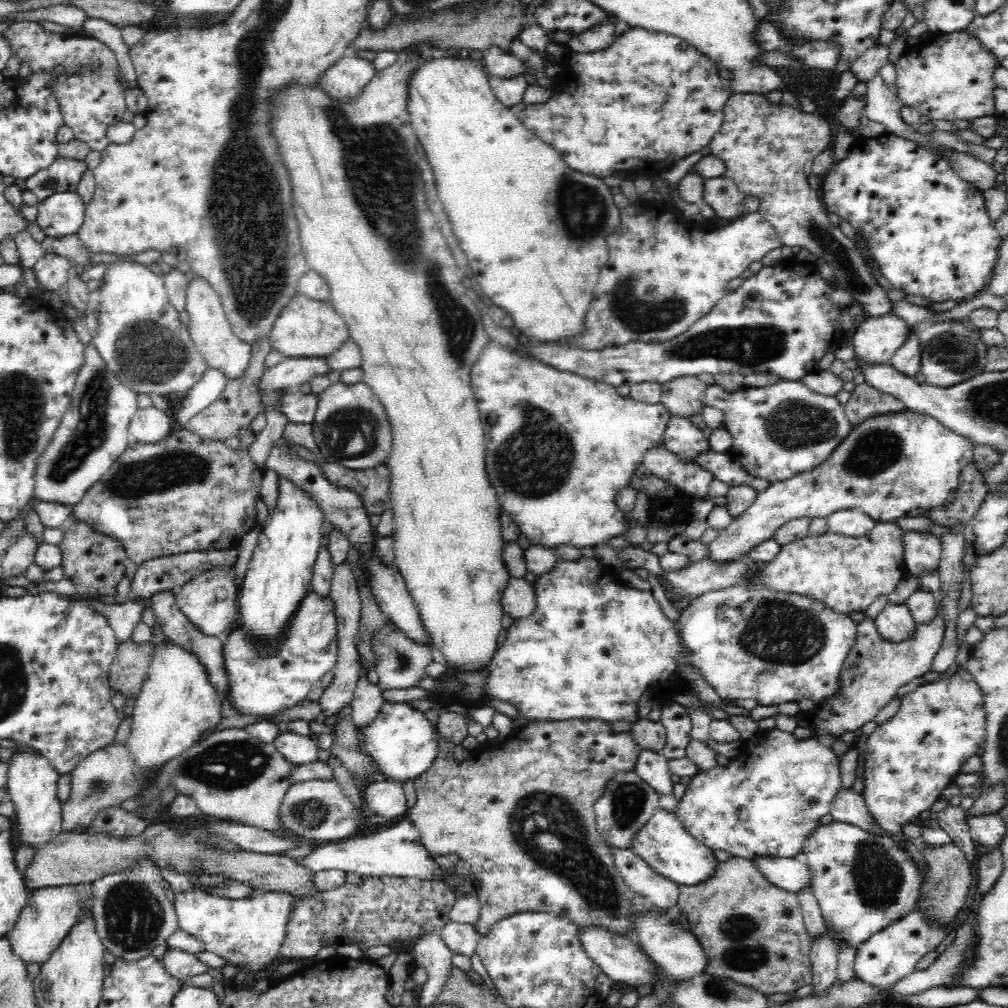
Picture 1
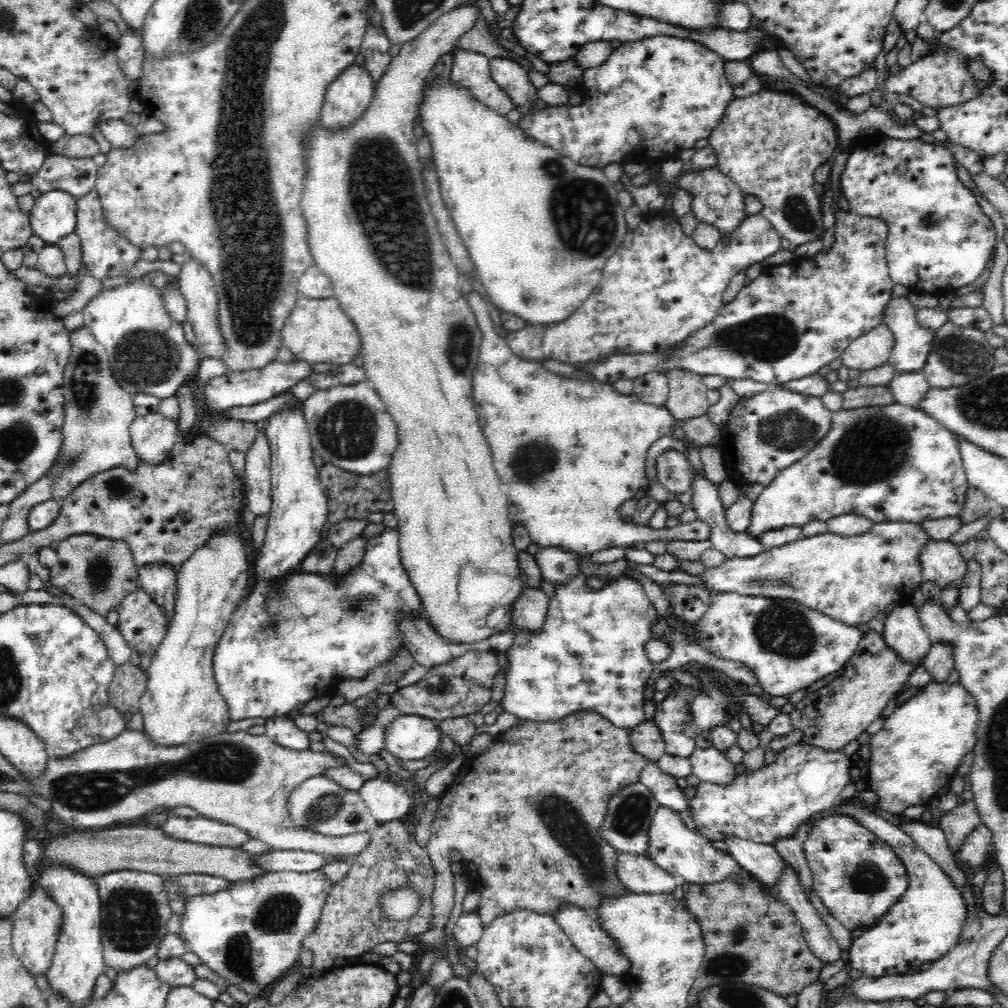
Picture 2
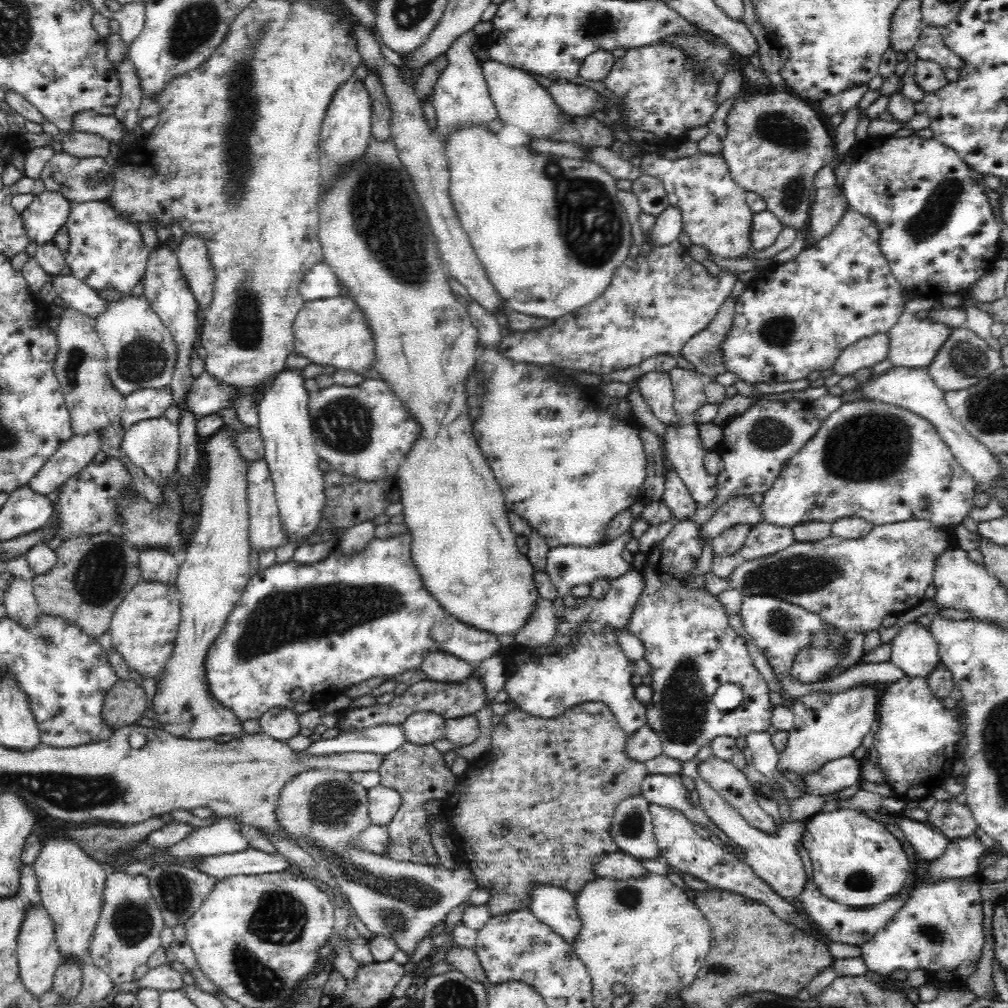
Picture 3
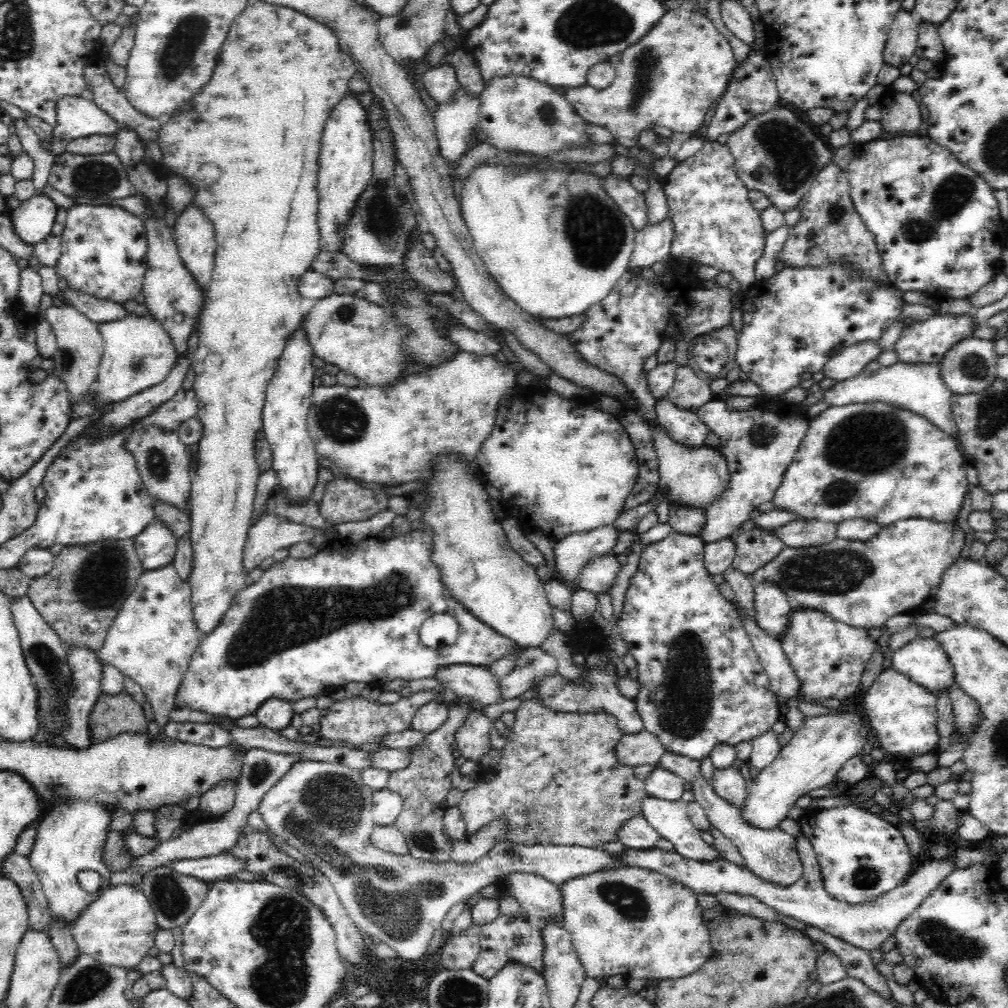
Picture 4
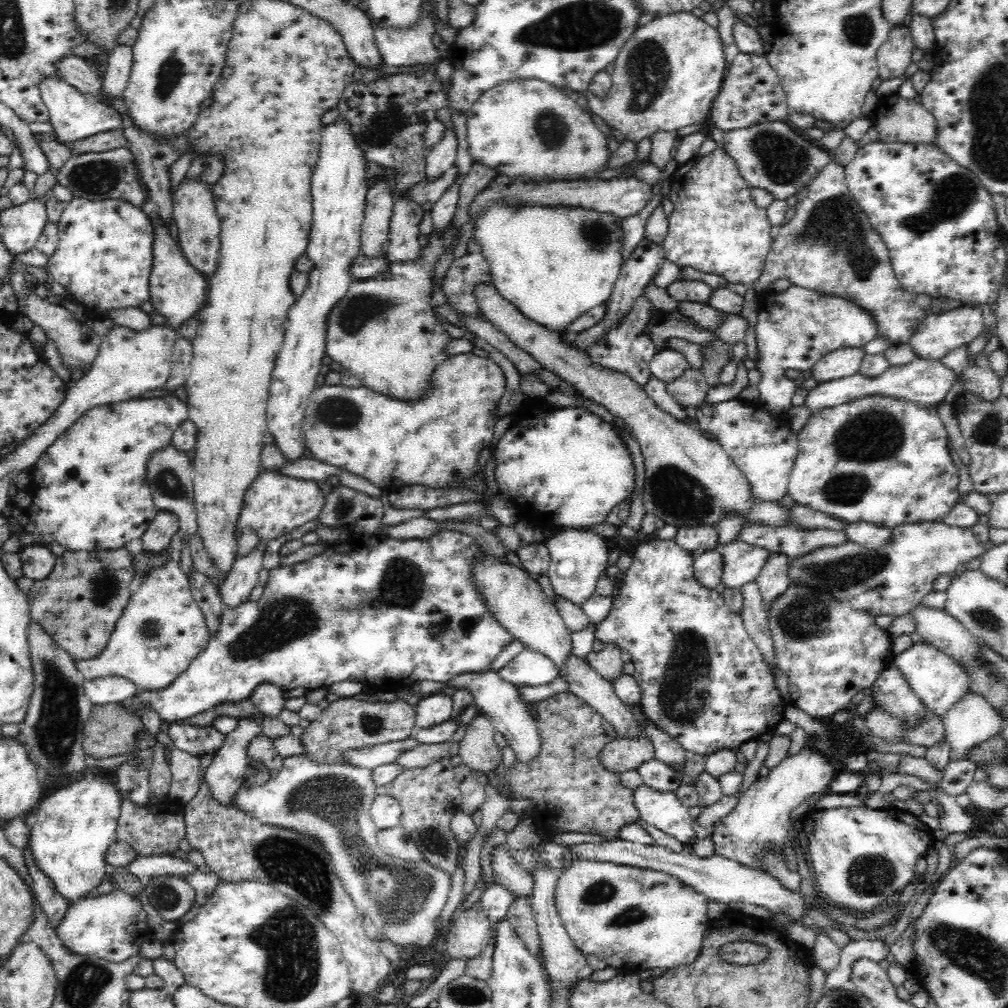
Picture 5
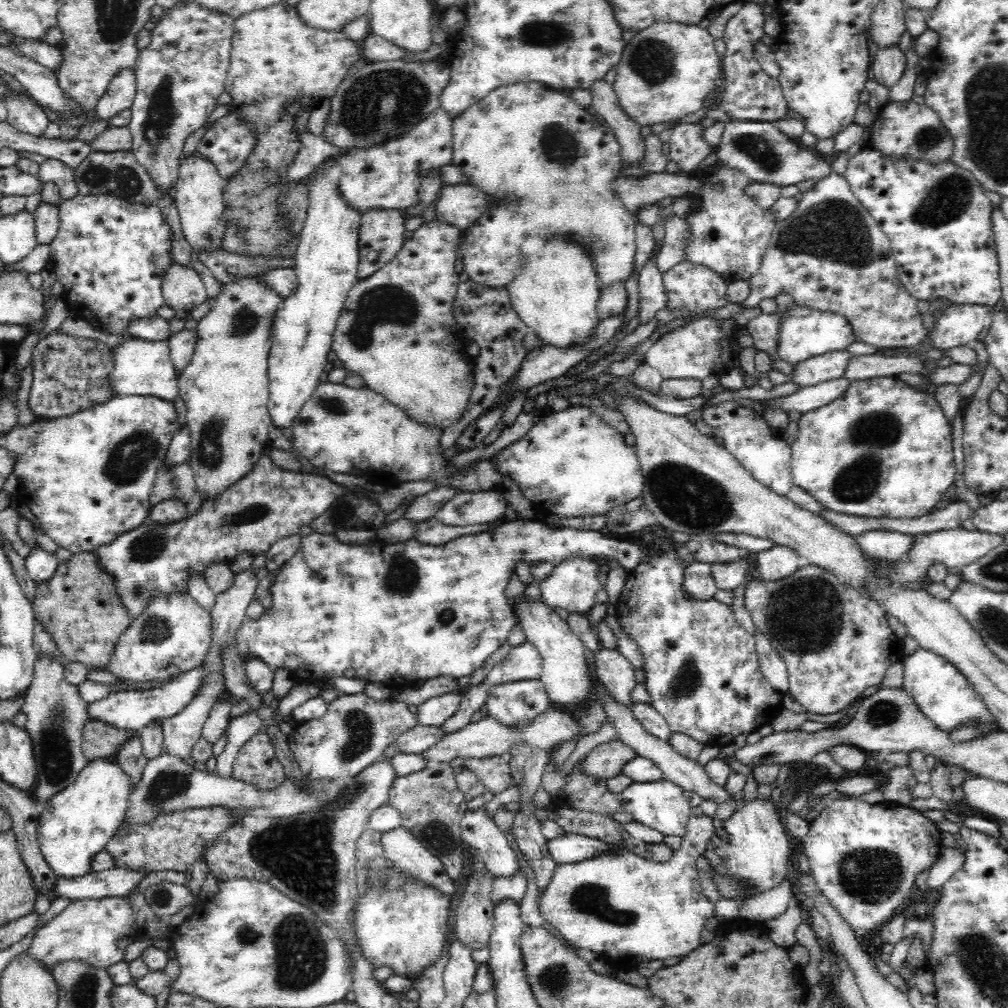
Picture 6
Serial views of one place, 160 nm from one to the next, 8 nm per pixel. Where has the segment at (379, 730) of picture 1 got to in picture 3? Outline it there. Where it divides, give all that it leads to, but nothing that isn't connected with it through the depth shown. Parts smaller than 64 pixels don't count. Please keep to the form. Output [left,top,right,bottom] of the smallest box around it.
[401,711,446,744]

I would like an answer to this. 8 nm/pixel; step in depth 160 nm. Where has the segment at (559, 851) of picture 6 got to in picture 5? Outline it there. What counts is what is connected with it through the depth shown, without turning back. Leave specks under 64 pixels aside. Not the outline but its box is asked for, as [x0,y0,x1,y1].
[567,838,808,921]

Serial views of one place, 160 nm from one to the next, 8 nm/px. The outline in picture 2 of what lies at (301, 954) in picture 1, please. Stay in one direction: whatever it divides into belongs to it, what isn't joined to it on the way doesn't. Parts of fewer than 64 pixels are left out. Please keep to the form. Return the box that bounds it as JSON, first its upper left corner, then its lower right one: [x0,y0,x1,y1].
[292,817,436,993]

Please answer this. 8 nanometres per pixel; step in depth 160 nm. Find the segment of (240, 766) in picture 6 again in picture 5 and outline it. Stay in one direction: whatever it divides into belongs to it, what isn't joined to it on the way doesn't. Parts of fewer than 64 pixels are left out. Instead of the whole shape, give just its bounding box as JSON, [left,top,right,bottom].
[246,733,284,778]

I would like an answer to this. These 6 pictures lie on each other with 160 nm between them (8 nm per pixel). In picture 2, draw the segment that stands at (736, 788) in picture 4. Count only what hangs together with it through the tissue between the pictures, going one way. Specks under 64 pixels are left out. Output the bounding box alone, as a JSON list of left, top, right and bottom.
[689,746,813,893]

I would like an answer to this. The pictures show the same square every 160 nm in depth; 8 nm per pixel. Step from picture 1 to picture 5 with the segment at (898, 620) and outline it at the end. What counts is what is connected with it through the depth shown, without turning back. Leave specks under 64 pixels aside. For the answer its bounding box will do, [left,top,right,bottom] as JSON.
[892,643,970,717]

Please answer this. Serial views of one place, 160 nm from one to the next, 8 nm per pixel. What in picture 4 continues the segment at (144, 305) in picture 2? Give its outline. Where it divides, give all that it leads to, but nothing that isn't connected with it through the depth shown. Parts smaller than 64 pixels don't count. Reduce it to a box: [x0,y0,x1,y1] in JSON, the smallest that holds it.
[70,313,178,422]

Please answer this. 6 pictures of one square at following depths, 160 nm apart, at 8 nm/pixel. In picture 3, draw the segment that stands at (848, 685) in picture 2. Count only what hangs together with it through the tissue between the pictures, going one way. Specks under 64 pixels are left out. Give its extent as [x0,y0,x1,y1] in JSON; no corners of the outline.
[776,685,878,778]

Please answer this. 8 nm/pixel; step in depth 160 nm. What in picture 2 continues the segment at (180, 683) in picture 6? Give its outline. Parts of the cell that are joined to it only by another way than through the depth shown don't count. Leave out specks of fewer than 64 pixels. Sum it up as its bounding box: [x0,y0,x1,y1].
[212,528,430,722]

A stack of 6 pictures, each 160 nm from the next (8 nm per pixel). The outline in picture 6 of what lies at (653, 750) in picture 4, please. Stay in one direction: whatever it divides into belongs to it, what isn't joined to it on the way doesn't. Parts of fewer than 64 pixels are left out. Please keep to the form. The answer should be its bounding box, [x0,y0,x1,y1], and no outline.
[578,738,637,779]

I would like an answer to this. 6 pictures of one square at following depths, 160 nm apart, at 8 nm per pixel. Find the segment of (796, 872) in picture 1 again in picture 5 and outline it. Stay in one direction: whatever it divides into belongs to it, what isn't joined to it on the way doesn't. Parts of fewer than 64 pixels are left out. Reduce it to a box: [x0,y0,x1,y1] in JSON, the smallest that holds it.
[635,758,681,792]

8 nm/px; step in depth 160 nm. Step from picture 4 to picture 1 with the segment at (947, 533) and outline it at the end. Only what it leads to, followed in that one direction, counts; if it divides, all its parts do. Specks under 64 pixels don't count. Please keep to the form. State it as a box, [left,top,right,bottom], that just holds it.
[664,522,908,616]

